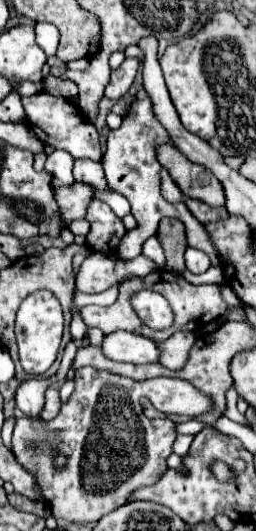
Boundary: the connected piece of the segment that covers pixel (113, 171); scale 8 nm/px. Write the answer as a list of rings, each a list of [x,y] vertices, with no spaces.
[[[140,89],[134,103],[130,105],[128,115],[124,115],[122,125],[118,129],[110,131],[106,153],[102,157],[108,187],[112,191],[124,195],[130,201],[130,207],[132,207],[130,213],[136,219],[136,227],[128,229],[126,235],[122,237],[122,243],[118,245],[118,257],[120,259],[134,259],[138,253],[142,253],[144,241],[156,233],[158,221],[162,217],[170,217],[170,219],[176,217],[186,227],[188,245],[204,251],[210,257],[212,265],[220,265],[222,261],[218,259],[218,249],[214,247],[214,243],[210,243],[206,227],[202,223],[198,223],[198,219],[194,219],[194,215],[190,215],[190,211],[186,211],[184,203],[168,203],[160,195],[160,169],[162,169],[162,165],[158,163],[156,151],[158,151],[160,143],[168,143],[168,141],[170,141],[170,137],[168,137],[166,129],[156,121],[146,91]]]

